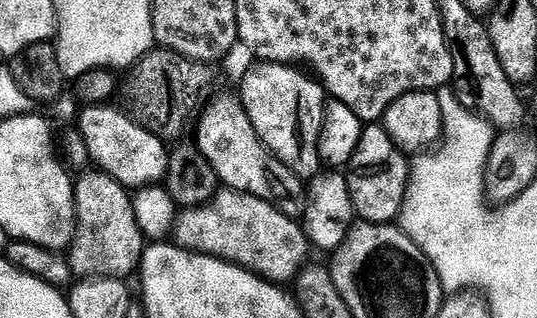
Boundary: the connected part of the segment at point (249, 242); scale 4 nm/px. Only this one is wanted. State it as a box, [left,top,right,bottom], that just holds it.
[173,190,312,286]

